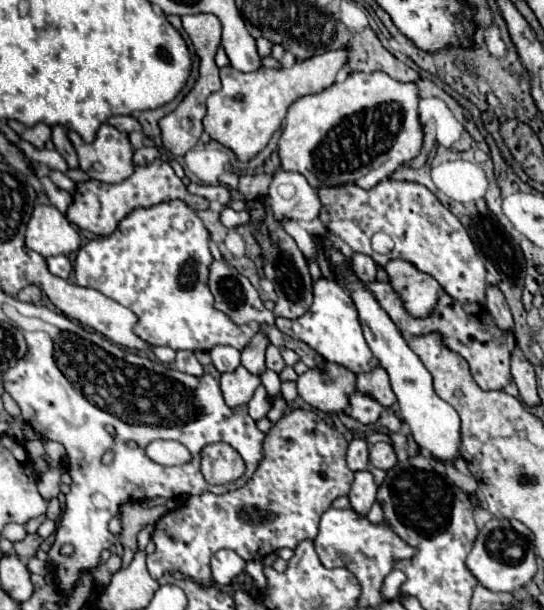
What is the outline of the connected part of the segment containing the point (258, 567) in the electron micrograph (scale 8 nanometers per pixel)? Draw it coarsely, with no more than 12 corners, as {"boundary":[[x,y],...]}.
{"boundary":[[251,560],[245,570],[261,592],[267,588],[263,564]]}

